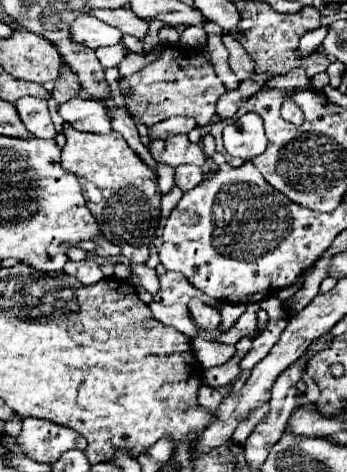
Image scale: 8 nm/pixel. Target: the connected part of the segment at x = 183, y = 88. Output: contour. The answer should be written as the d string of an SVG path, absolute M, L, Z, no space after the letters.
M171 45L161 49L161 55L155 63L145 65L145 69L121 79L119 87L129 113L147 127L173 115L193 117L197 125L203 127L215 115L215 103L225 93L225 87L217 79L211 63L199 51Z

